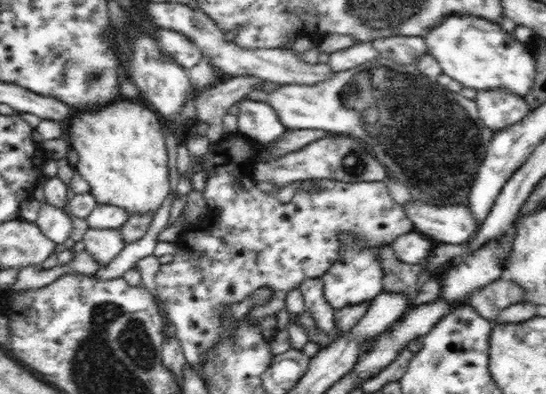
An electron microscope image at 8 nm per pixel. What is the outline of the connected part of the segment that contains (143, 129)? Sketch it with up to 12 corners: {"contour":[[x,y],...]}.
{"contour":[[120,97],[65,129],[98,204],[154,216],[169,194],[157,112]]}

